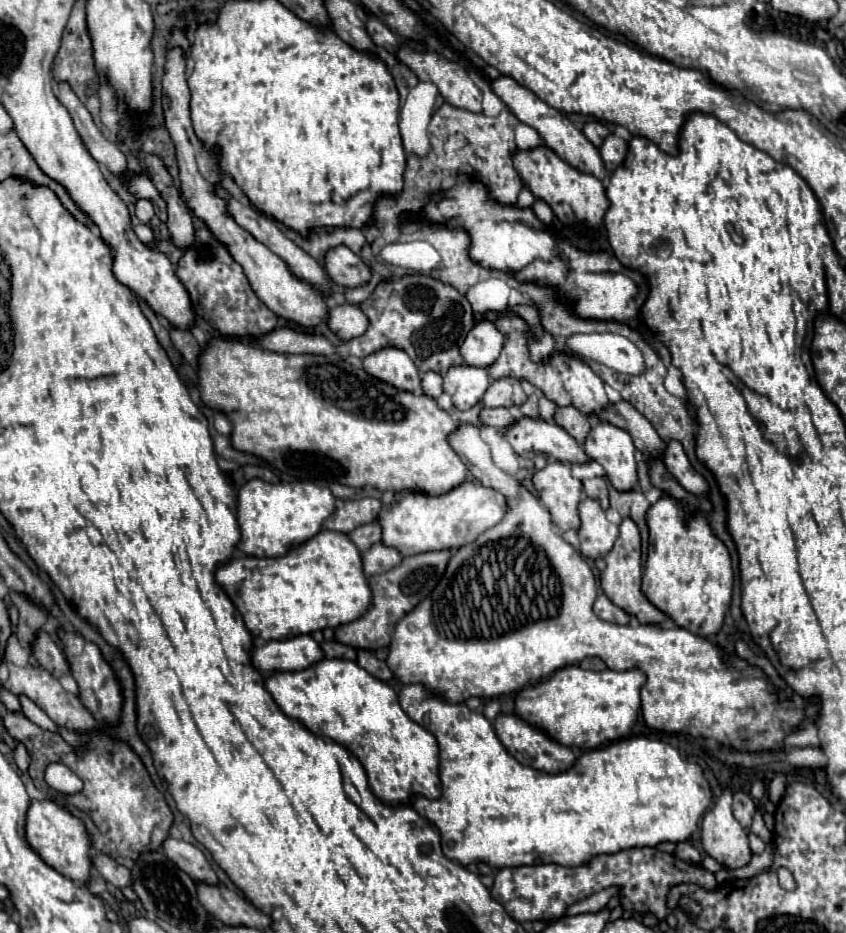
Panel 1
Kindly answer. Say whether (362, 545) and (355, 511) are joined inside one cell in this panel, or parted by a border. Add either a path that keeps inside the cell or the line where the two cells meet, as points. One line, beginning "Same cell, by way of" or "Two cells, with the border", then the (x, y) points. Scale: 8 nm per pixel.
Two cells, with the border (347, 534), (353, 531), (353, 529), (360, 527), (361, 525), (366, 525), (367, 523), (374, 523), (377, 521)

